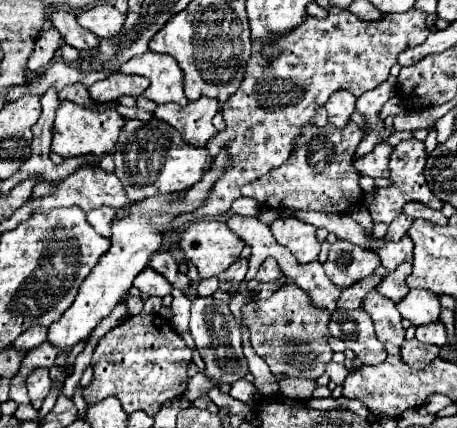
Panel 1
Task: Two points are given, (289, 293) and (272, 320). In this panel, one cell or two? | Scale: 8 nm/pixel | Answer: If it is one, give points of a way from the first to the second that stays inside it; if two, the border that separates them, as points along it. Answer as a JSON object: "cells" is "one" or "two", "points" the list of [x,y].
{"cells":"one","points":[[279,307],[276,314]]}

